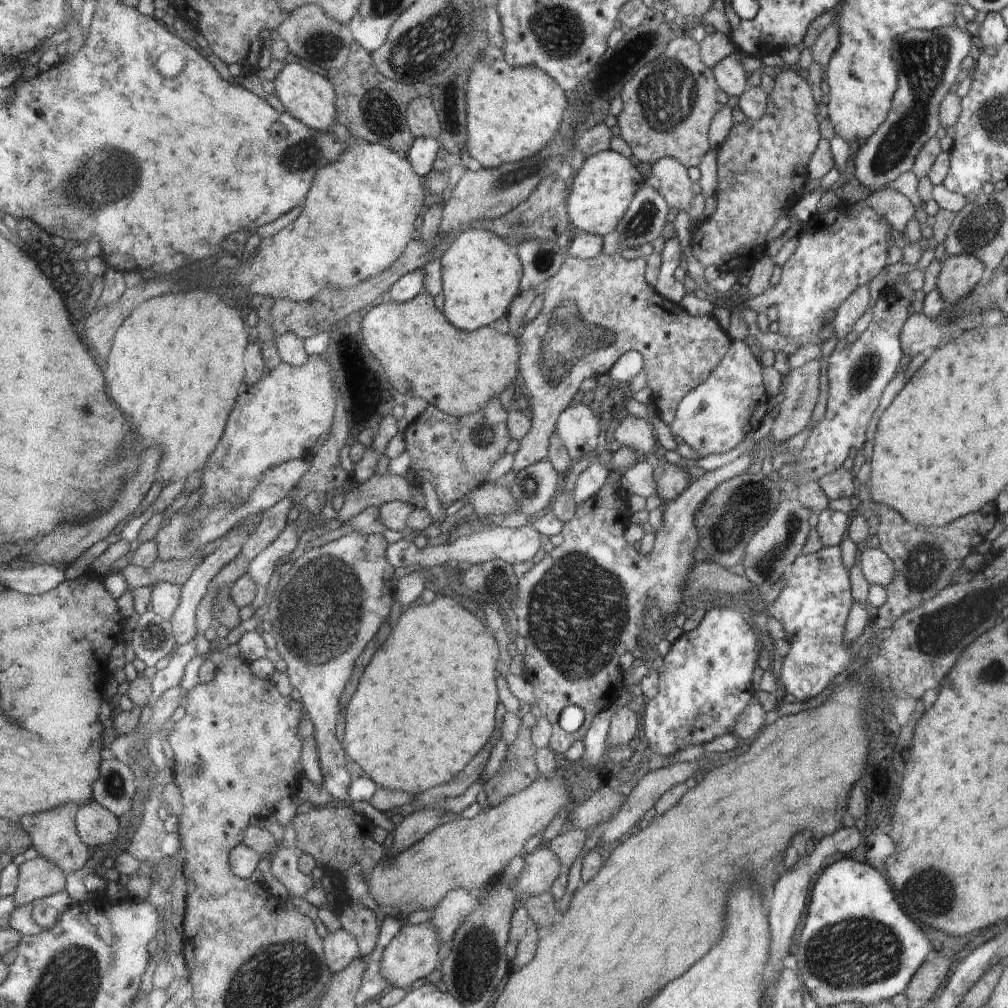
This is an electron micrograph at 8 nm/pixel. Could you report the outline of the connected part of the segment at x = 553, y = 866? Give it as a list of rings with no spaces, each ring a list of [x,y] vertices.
[[[547,845],[525,854],[523,867],[514,884],[514,894],[520,897],[545,893],[558,880],[562,872],[561,860]]]

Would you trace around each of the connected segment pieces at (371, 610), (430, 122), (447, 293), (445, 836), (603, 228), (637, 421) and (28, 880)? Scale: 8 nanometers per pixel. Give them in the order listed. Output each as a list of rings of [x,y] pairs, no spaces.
[[[350,532],[338,540],[306,550],[302,556],[295,559],[290,570],[282,574],[278,580],[275,596],[268,604],[266,619],[272,624],[271,634],[276,640],[275,650],[286,662],[290,684],[295,689],[295,695],[306,706],[308,716],[314,724],[313,738],[318,751],[322,785],[334,800],[349,798],[350,778],[344,768],[346,754],[334,736],[342,688],[354,670],[356,658],[366,648],[366,644],[376,636],[382,622],[390,616],[395,602],[398,580],[394,574],[394,566],[387,560],[388,545],[381,534],[364,535],[360,532]]]
[[[418,96],[408,104],[408,126],[415,137],[439,138],[440,124],[432,106],[432,100]]]
[[[477,225],[455,237],[440,258],[444,314],[458,330],[472,332],[498,320],[516,294],[522,278],[522,264],[507,242]]]
[[[558,771],[548,779],[541,775],[522,792],[512,794],[496,806],[489,806],[477,816],[469,819],[457,816],[454,821],[434,828],[408,850],[396,856],[384,856],[382,862],[376,864],[380,882],[366,880],[370,896],[378,905],[398,908],[404,912],[402,916],[406,916],[420,908],[434,908],[452,890],[482,892],[500,877],[512,858],[522,850],[524,842],[546,828],[562,806],[568,804],[564,778],[560,775]]]
[[[608,149],[589,156],[572,182],[566,206],[571,223],[601,237],[612,233],[644,183],[644,176],[627,155]]]
[[[624,414],[616,426],[615,440],[621,446],[628,446],[639,454],[650,452],[657,442],[656,431],[651,423],[630,414]]]
[[[42,854],[26,861],[21,865],[20,884],[15,894],[18,906],[36,904],[43,898],[66,890],[66,877],[66,870]]]

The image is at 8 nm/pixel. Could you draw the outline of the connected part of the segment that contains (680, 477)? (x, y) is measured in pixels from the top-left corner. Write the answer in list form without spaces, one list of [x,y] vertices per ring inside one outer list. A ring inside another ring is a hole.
[[[672,463],[654,467],[652,476],[656,482],[656,496],[662,504],[676,500],[692,481],[692,477],[685,468]]]

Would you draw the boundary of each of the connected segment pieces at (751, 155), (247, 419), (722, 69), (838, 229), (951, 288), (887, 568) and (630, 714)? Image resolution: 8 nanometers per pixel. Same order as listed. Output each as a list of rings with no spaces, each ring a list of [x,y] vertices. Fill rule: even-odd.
[[[782,67],[782,72],[775,77],[772,92],[767,94],[764,116],[756,121],[734,123],[726,140],[718,146],[717,176],[720,176],[720,184],[714,196],[716,211],[697,224],[687,245],[687,253],[692,254],[702,266],[716,266],[724,272],[751,268],[766,252],[766,234],[772,224],[782,214],[786,216],[788,206],[804,195],[805,182],[809,178],[807,165],[821,141],[810,85],[796,72]]]
[[[308,355],[306,362],[298,367],[281,361],[278,366],[270,369],[268,376],[262,377],[252,388],[246,390],[248,400],[236,406],[236,414],[230,414],[228,434],[224,434],[224,442],[220,442],[216,454],[212,456],[212,462],[208,462],[208,472],[204,476],[206,494],[200,501],[208,506],[216,506],[222,500],[228,500],[232,504],[246,502],[256,486],[259,486],[262,474],[270,466],[306,456],[316,440],[332,428],[332,418],[338,404],[336,396],[338,394],[332,388],[330,365],[321,356]]]
[[[736,50],[732,55],[723,58],[714,66],[716,82],[728,96],[738,98],[745,90],[748,79],[741,62],[742,53]]]
[[[841,205],[839,208],[830,208],[828,212],[822,212],[816,213],[808,222],[803,224],[801,227],[801,230],[798,235],[798,247],[796,248],[796,251],[788,260],[786,260],[786,263],[784,264],[784,267],[782,268],[782,274],[780,276],[780,280],[778,280],[778,284],[774,286],[774,288],[770,287],[764,294],[758,295],[758,296],[750,296],[748,298],[744,298],[744,301],[742,302],[744,307],[750,308],[752,310],[755,310],[757,313],[759,312],[766,312],[770,306],[774,306],[776,310],[778,310],[778,333],[784,338],[788,338],[788,340],[792,340],[792,342],[796,342],[798,344],[798,347],[804,346],[804,344],[817,344],[818,340],[818,334],[820,334],[820,330],[822,330],[822,324],[824,324],[824,320],[830,320],[830,316],[834,314],[834,310],[858,288],[858,286],[862,286],[862,284],[869,284],[870,280],[888,264],[888,252],[890,252],[890,236],[892,236],[892,227],[888,222],[886,222],[886,218],[884,216],[880,216],[878,212],[874,212],[872,208],[866,207],[862,208],[860,210],[860,214],[852,214],[849,210],[848,205]]]
[[[964,254],[945,256],[942,262],[937,288],[947,306],[953,306],[978,285],[984,272],[984,262]]]
[[[865,544],[860,547],[860,551],[862,558],[859,567],[870,585],[885,587],[894,580],[894,564],[882,549]]]
[[[619,706],[612,716],[607,736],[607,748],[618,748],[620,744],[635,743],[638,733],[637,716],[628,706]]]

